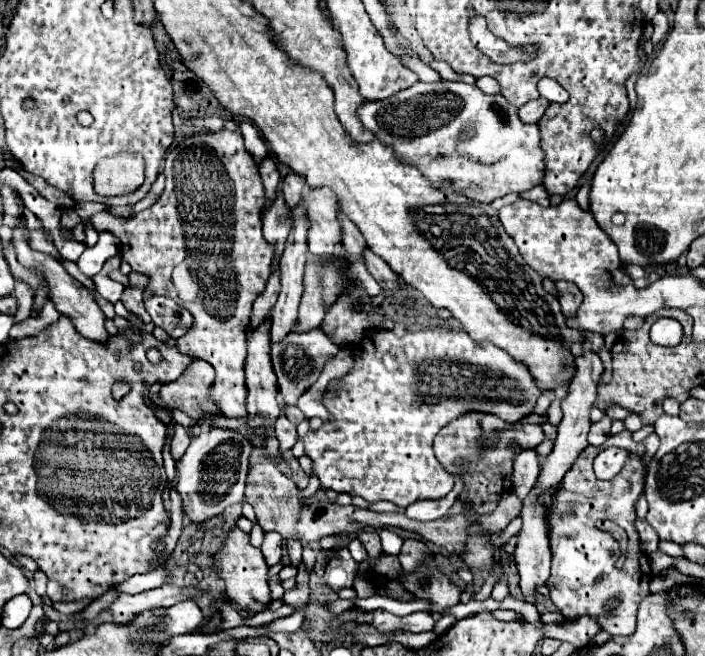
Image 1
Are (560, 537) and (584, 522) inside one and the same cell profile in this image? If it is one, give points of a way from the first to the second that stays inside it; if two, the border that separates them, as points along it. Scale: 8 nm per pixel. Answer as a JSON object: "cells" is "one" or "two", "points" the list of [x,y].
{"cells":"one","points":[[570,529]]}

